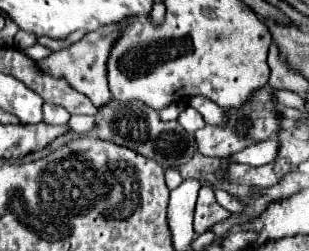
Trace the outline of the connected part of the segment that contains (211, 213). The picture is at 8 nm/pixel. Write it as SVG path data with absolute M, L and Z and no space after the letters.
M211 184L201 186L197 206L195 206L195 234L203 234L203 232L211 230L213 224L227 220L229 216L231 216L231 212L217 204L213 186Z

